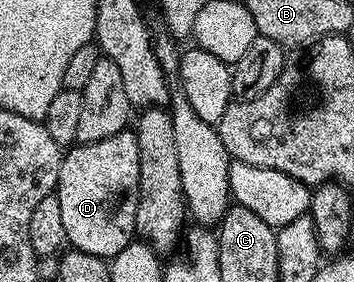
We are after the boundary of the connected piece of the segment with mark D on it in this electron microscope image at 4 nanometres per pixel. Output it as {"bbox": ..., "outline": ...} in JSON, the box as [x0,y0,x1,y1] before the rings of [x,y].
{"bbox":[54,129,138,261],"outline":[[[125,129],[93,143],[77,142],[63,152],[64,160],[58,169],[58,181],[54,194],[62,208],[62,225],[66,228],[68,243],[77,251],[93,254],[94,257],[110,261],[126,245],[134,242],[136,214],[138,213],[138,137],[135,130]]]}

